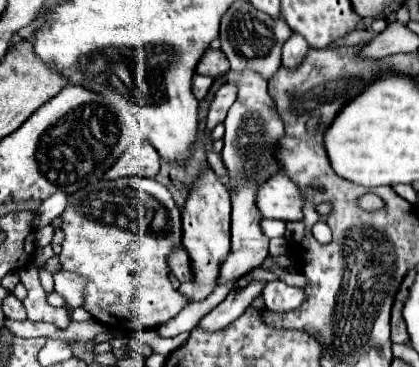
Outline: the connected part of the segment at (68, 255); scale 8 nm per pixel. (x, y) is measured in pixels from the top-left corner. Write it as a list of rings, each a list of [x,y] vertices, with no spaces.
[[[122,177],[122,179],[114,179],[114,181],[98,181],[94,185],[88,185],[88,187],[84,187],[84,191],[76,191],[76,193],[70,195],[68,207],[62,213],[62,225],[60,227],[64,229],[64,243],[62,243],[62,253],[60,253],[60,265],[62,265],[62,269],[74,271],[74,273],[86,277],[84,305],[82,307],[96,321],[100,321],[102,325],[106,325],[110,329],[116,329],[120,333],[130,333],[130,331],[140,331],[140,329],[156,329],[162,323],[166,323],[168,319],[176,317],[190,303],[188,299],[184,299],[184,295],[180,295],[176,289],[172,289],[172,283],[168,279],[168,275],[170,275],[168,255],[182,247],[182,219],[180,219],[180,209],[176,207],[170,191],[162,183],[158,183],[158,181],[150,179],[150,177]]]

